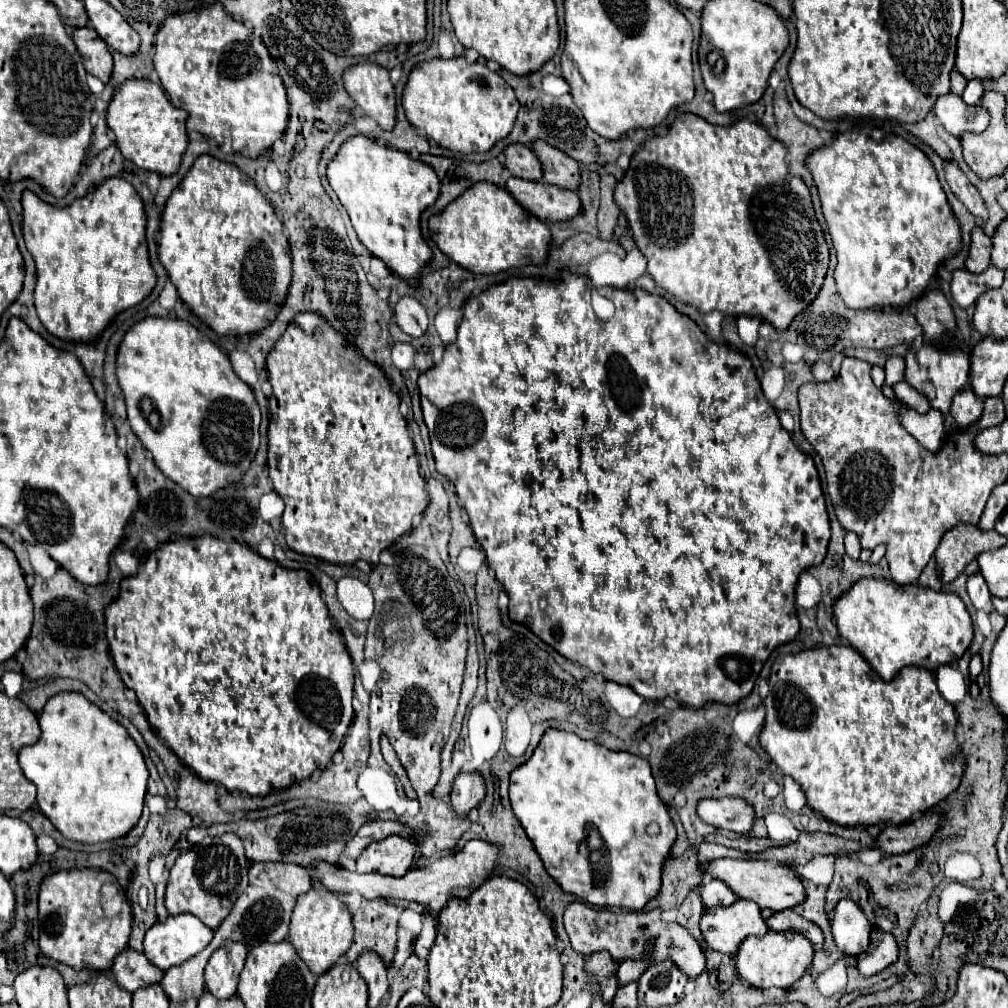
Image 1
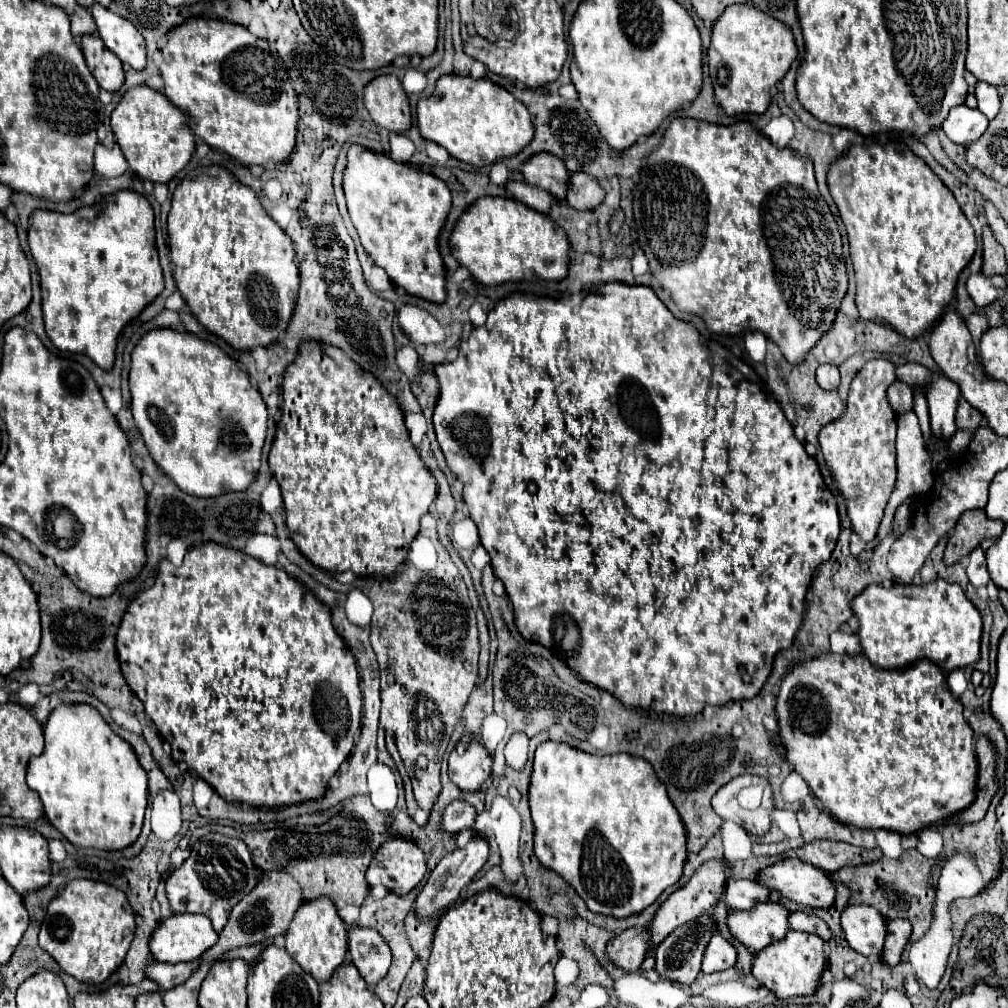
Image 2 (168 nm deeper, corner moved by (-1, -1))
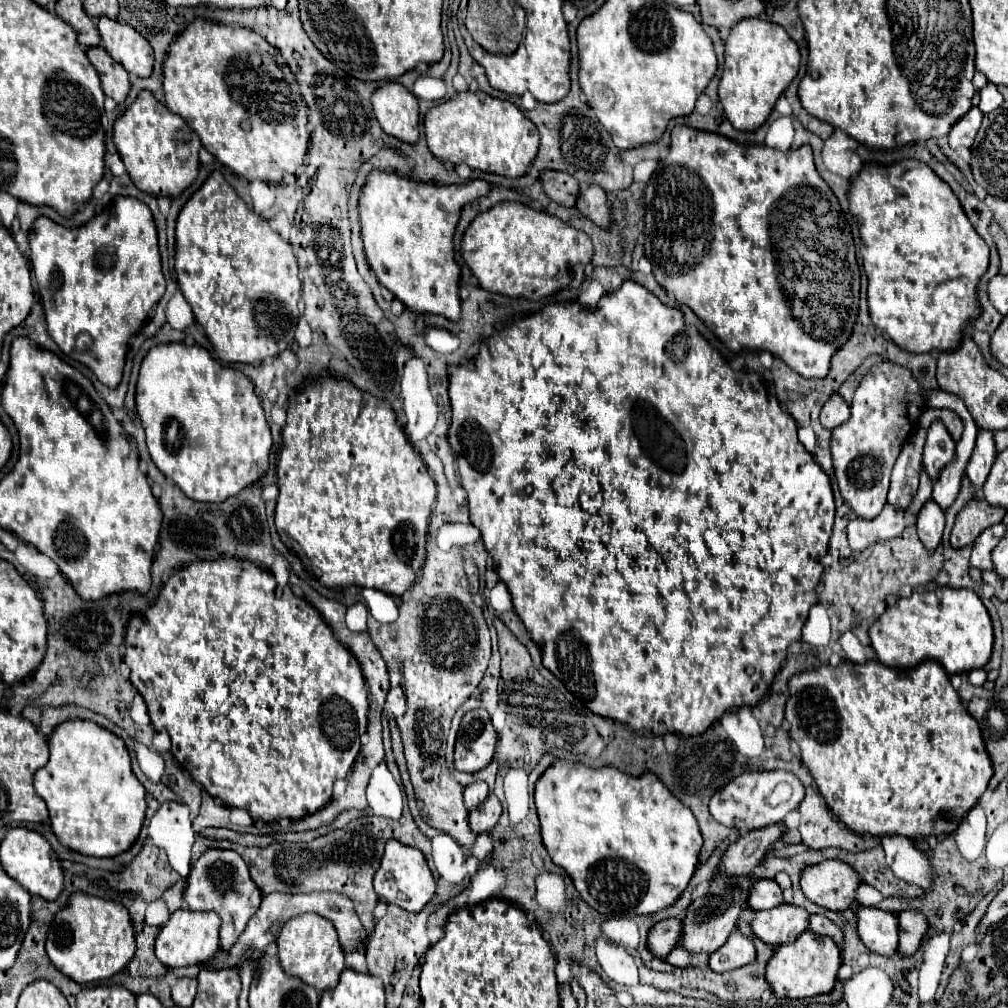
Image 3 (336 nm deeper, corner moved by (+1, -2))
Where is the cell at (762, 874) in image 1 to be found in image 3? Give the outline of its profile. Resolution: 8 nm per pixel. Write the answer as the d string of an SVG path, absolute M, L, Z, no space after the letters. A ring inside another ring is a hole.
M839 860L805 866L799 880L805 898L827 910L845 910L855 904L855 890L859 884L859 874Z

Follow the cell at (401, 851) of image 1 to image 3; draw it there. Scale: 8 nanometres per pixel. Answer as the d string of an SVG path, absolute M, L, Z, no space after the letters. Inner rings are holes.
M389 840L385 844L385 854L383 854L381 866L373 876L373 888L381 900L395 904L407 912L419 912L433 898L435 880L427 866L427 860L419 848L405 846L399 840Z

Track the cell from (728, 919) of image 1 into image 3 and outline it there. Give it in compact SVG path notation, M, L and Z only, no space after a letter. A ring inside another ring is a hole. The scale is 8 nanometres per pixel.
M779 904L765 912L755 912L751 920L751 932L767 946L791 944L801 932L807 930L809 914L791 904Z

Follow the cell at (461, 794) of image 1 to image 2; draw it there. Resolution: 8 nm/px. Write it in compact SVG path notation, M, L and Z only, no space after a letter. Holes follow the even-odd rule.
M465 731L449 755L449 777L463 791L477 791L483 787L485 779L491 775L491 765L493 765L493 759L489 751L479 743L479 737Z

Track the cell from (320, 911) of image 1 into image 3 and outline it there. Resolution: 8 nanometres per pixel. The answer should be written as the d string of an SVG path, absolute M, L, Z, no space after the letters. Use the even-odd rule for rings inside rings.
M303 914L299 918L291 918L283 926L277 944L279 944L279 960L287 974L301 978L309 986L315 986L319 992L335 988L335 982L339 982L339 974L345 968L345 954L339 944L337 930L327 918L319 914Z

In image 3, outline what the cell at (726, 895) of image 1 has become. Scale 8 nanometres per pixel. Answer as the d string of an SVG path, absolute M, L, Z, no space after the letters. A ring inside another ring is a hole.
M757 878L749 890L745 906L751 910L771 910L775 906L783 904L781 888L775 880L763 880Z

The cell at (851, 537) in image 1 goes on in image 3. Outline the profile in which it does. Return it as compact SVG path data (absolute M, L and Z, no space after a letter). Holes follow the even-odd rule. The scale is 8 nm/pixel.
M885 504L883 512L877 518L873 518L871 522L863 522L859 518L851 520L849 526L847 526L851 550L863 552L863 550L875 546L881 540L897 538L905 528L903 516L905 514L901 510L893 508L891 504Z

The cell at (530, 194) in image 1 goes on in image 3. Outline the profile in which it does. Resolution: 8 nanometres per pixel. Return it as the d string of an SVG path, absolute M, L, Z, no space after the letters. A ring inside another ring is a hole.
M371 170L363 184L359 196L359 224L361 224L361 240L365 246L367 262L375 272L377 280L393 292L409 310L441 314L449 320L459 320L461 304L459 304L459 266L453 260L453 232L459 220L459 212L463 204L473 202L475 198L487 196L491 184L485 180L469 180L467 184L429 184L419 182L409 176L399 176L395 172Z

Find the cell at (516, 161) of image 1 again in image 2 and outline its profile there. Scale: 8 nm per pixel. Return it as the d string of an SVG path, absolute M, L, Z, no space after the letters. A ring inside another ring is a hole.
M539 153L529 159L523 167L523 177L527 183L537 185L551 193L557 201L565 201L565 191L569 187L569 171L551 153Z

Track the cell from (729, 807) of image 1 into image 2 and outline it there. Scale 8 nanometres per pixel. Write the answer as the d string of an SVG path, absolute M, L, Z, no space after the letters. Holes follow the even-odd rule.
M737 775L731 779L731 785L723 785L715 795L713 795L713 811L729 821L735 821L739 825L743 825L749 833L761 837L769 831L771 827L771 813L775 809L775 801L773 801L773 789L769 779L759 777L759 775Z

